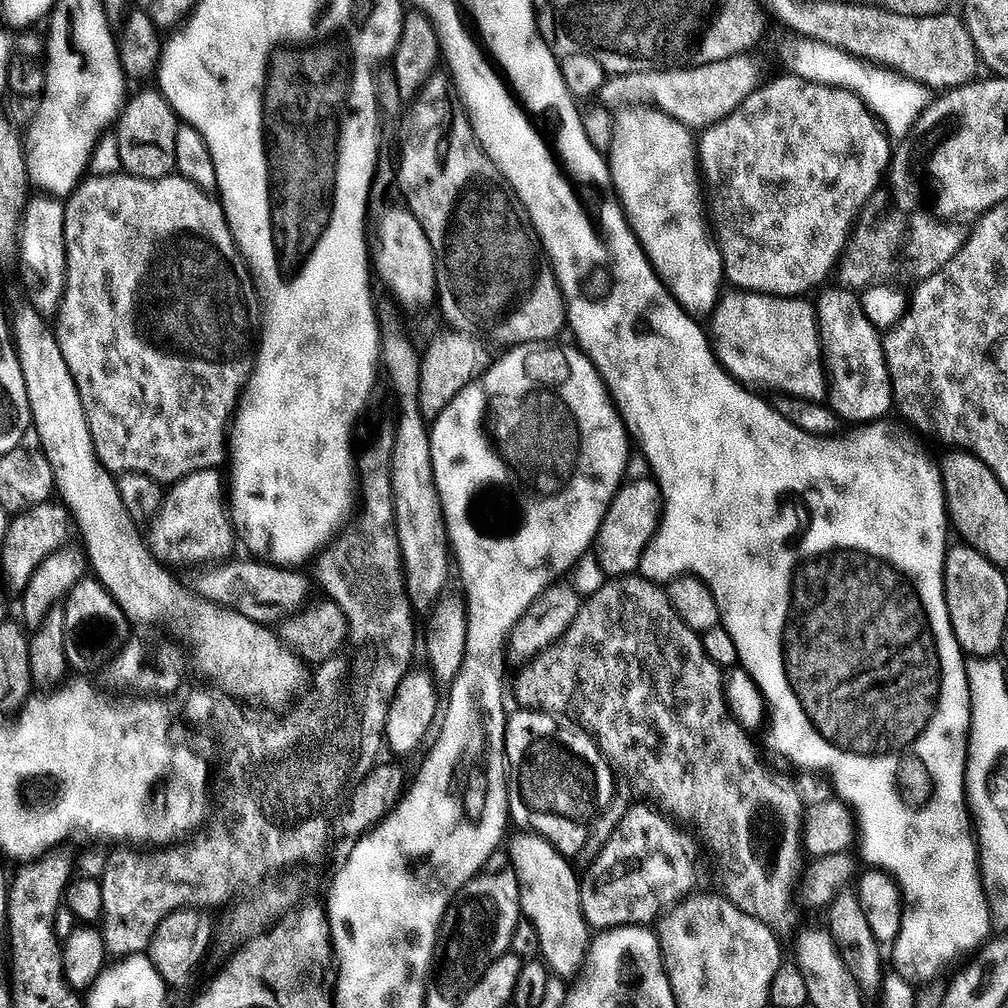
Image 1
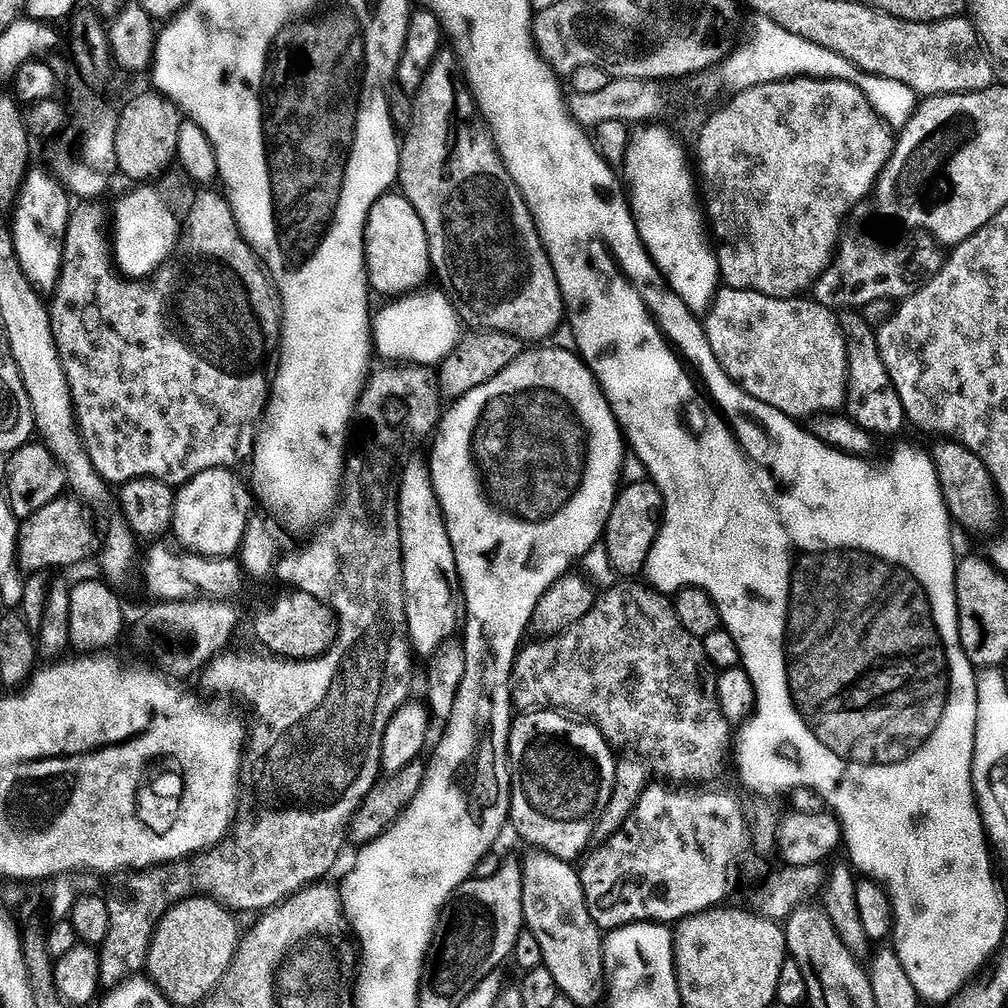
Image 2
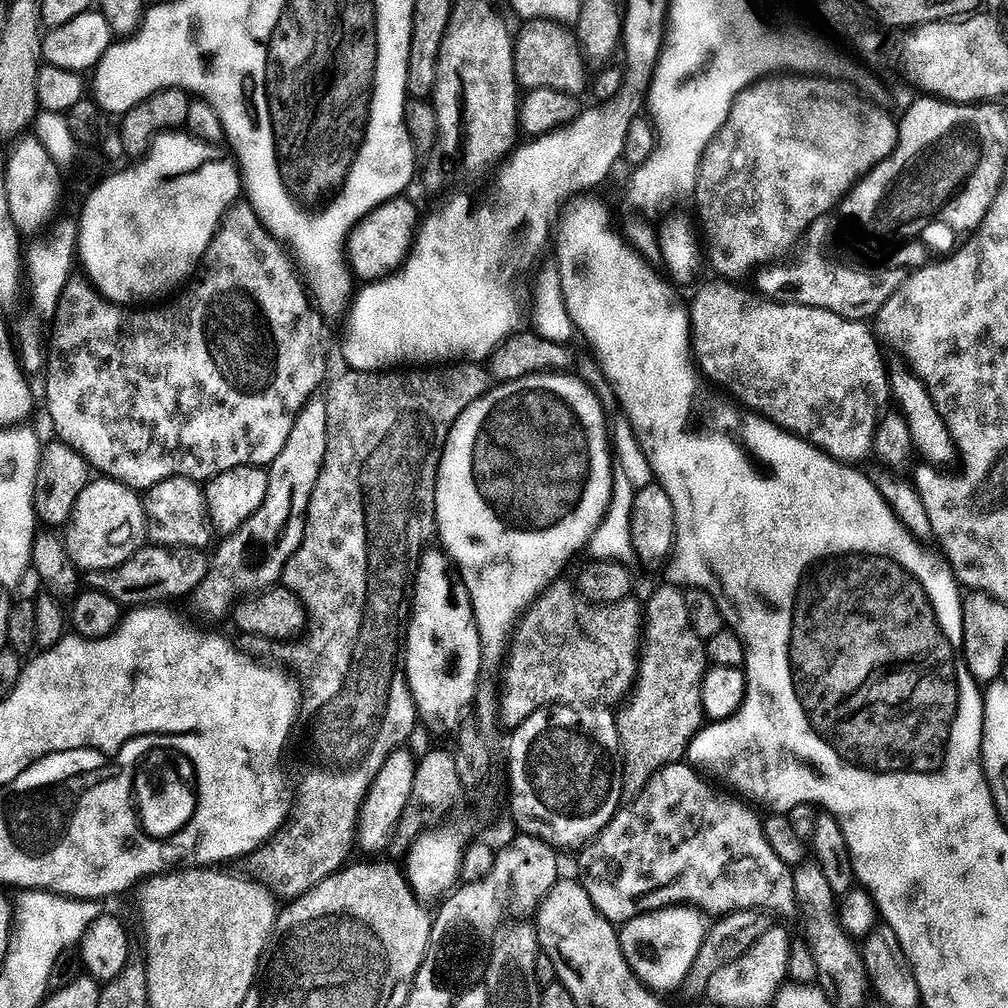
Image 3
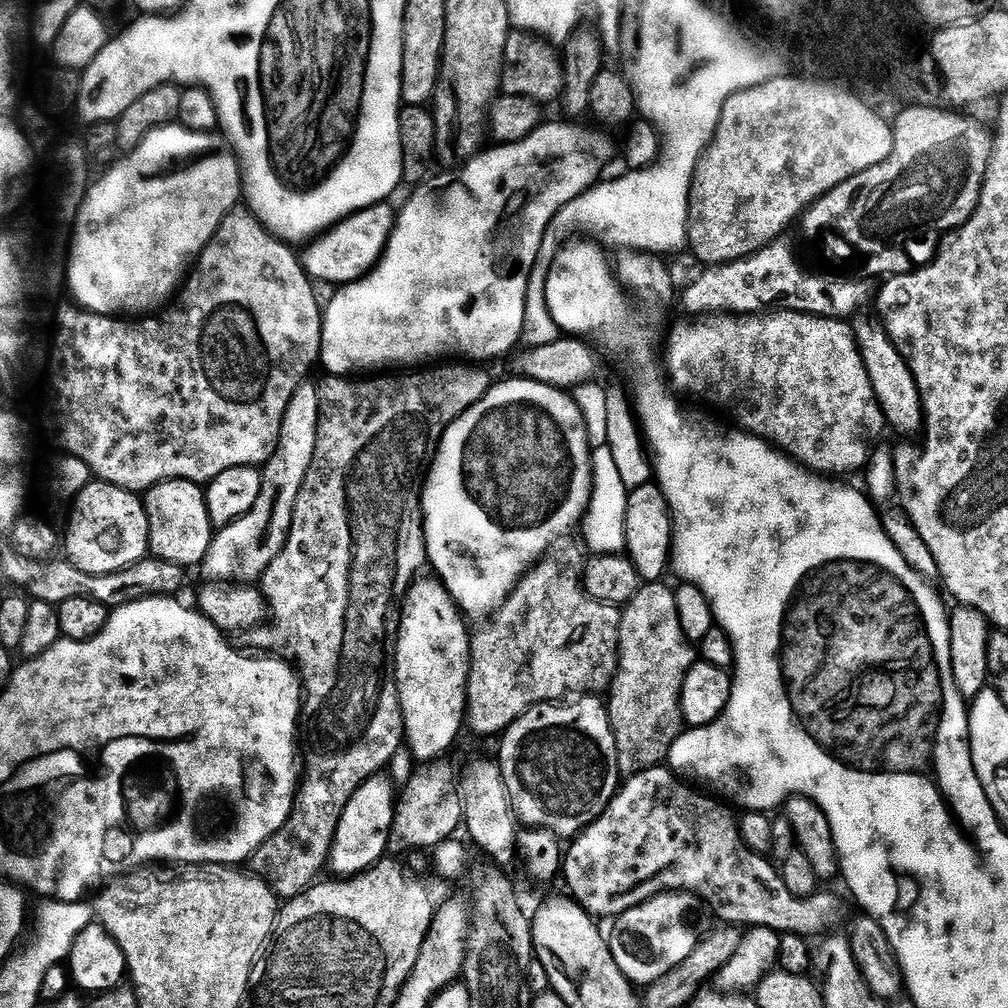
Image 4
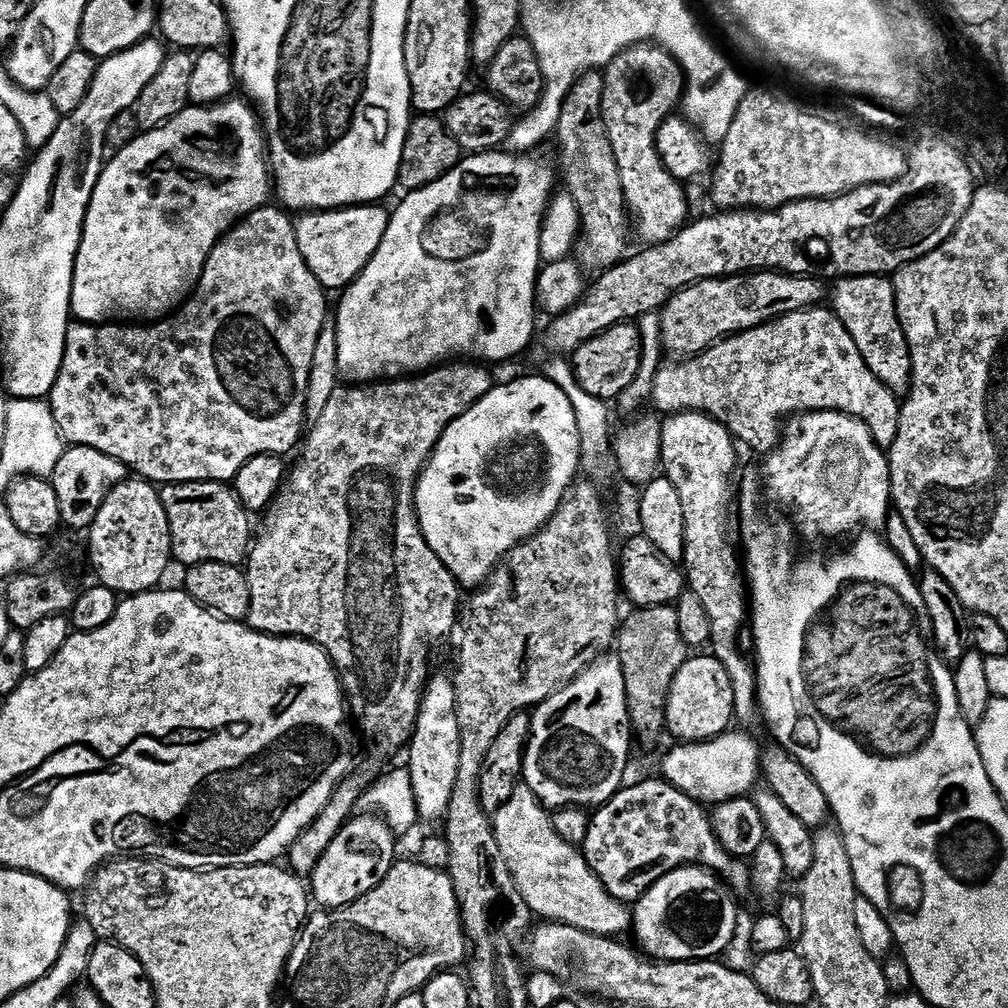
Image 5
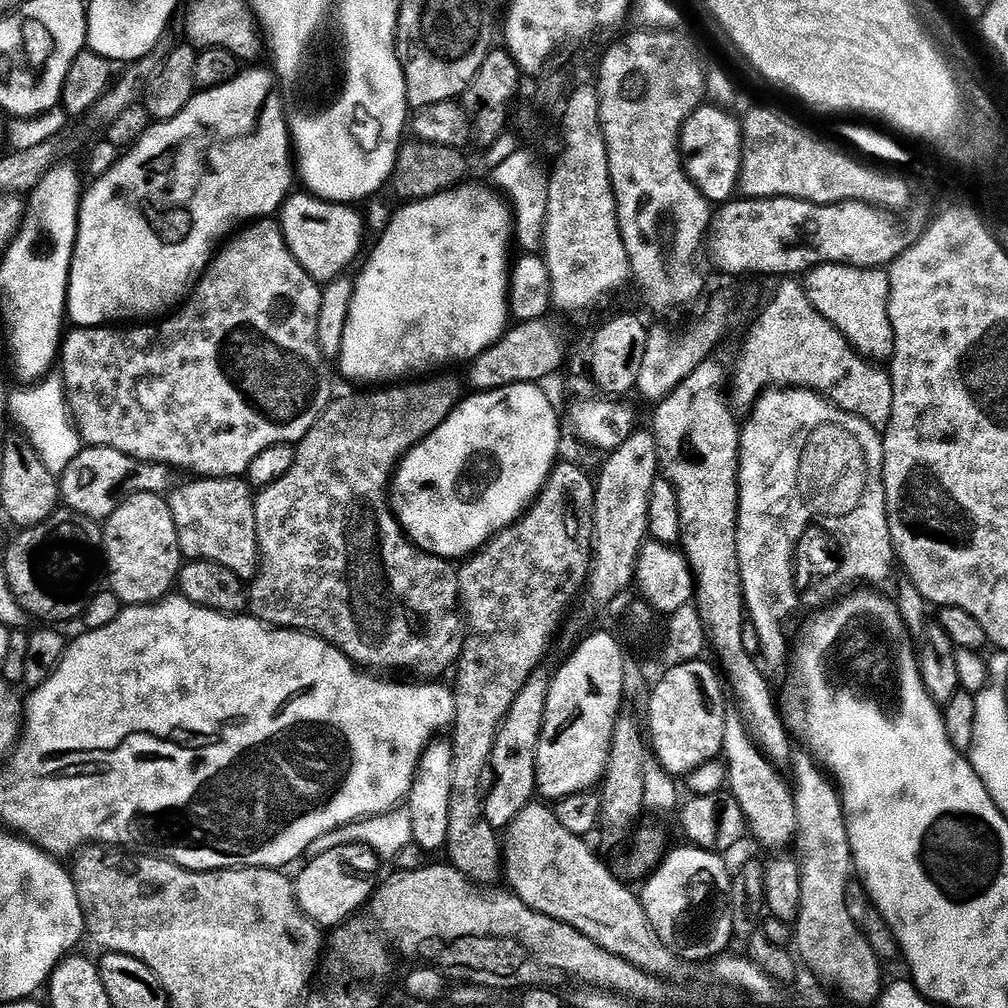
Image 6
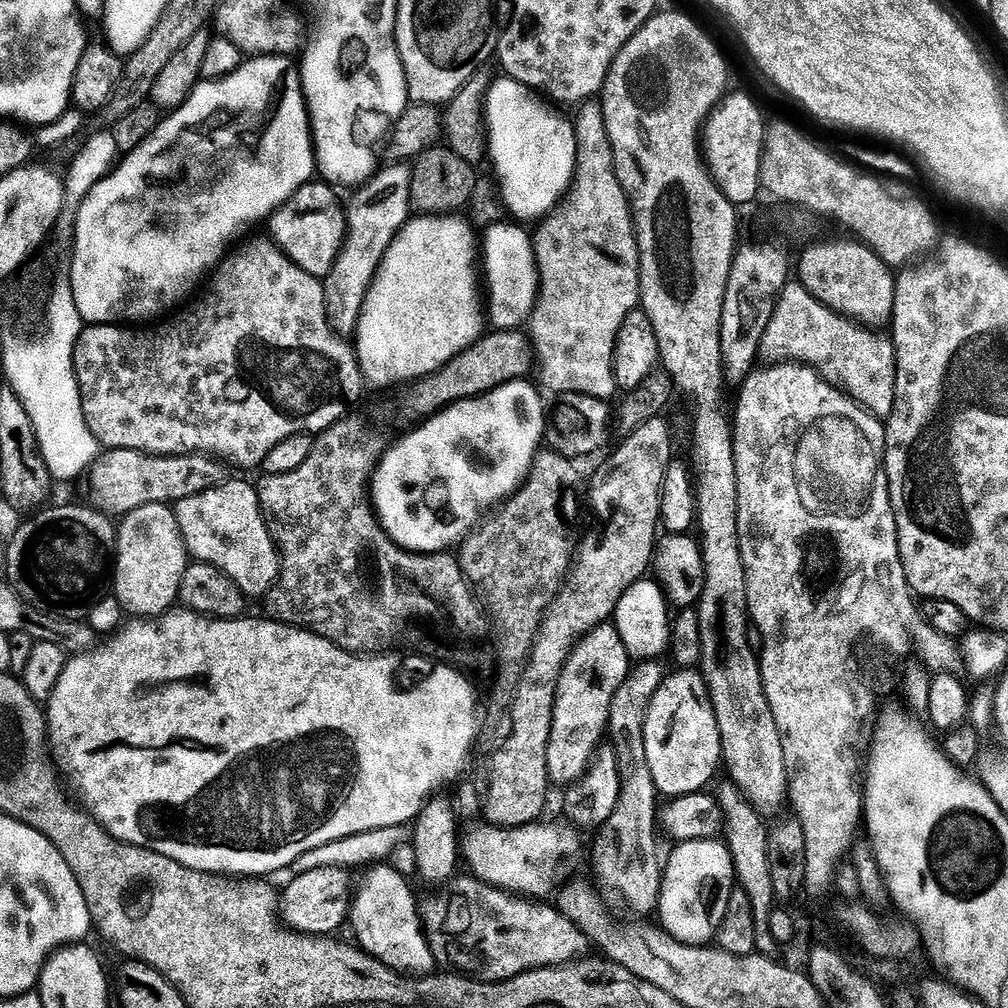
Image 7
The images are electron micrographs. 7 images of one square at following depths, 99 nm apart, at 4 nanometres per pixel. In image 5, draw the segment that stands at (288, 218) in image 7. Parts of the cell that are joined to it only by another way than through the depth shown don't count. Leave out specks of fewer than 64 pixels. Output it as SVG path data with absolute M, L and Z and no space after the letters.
M345 206L335 210L324 210L319 214L304 214L301 215L304 216L301 220L295 221L298 250L302 250L302 258L306 258L306 266L310 266L314 278L318 278L323 288L347 289L363 272L364 267L372 261L388 229L389 209L380 207L384 206Z

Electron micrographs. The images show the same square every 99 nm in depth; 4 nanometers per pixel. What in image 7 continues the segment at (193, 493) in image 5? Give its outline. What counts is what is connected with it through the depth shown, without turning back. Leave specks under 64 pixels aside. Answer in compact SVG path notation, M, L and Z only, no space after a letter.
M233 478L226 486L194 494L194 498L182 498L174 511L189 557L220 568L245 597L264 596L281 583L282 553L255 487Z

